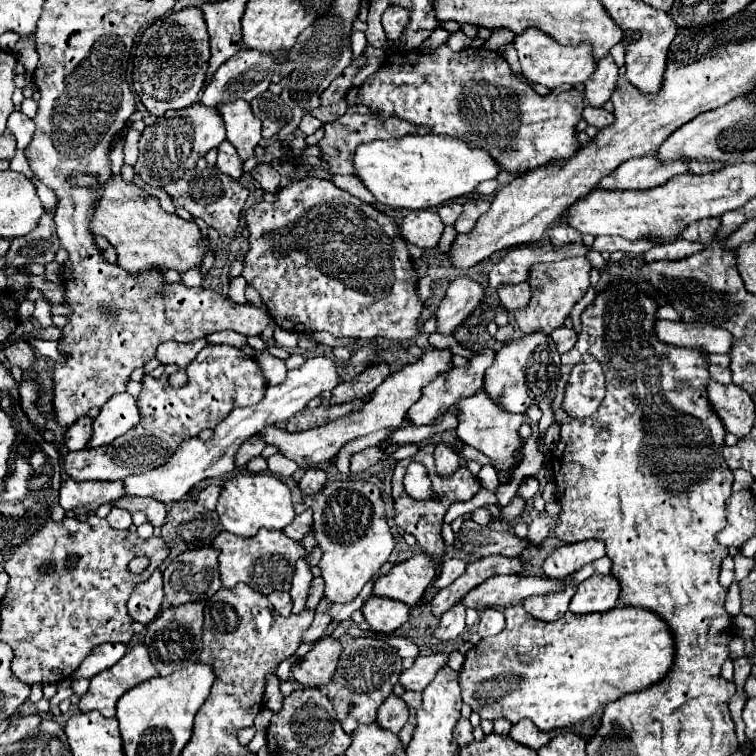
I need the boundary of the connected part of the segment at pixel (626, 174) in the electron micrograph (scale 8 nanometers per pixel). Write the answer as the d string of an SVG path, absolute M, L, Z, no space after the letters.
M657 153L635 157L617 167L615 173L601 179L601 189L625 191L625 189L651 189L667 183L671 177L691 173L683 161L661 163Z

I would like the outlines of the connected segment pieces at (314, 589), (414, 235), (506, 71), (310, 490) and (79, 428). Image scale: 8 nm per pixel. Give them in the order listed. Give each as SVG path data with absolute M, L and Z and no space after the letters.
M315 577L311 583L309 597L307 597L307 609L315 609L321 597L323 597L323 577Z
M411 211L403 219L403 227L399 227L399 233L405 243L433 249L443 233L443 223L435 211Z
M447 45L435 49L435 53L425 51L393 51L389 55L387 69L379 69L371 75L359 89L357 97L363 105L379 111L379 115L401 117L415 125L429 125L433 133L453 135L463 139L471 147L487 149L489 155L507 171L535 169L549 161L563 161L577 153L579 141L575 139L575 123L581 121L581 111L585 107L583 95L577 89L569 89L559 95L537 95L529 85L521 83L509 63L489 49L463 49L459 53L451 51Z
M309 469L299 481L299 489L303 495L317 495L319 491L323 491L325 481L327 481L327 475L323 471Z
M89 415L81 417L73 427L69 427L65 431L65 445L69 451L79 451L85 449L89 439L91 439L91 427L93 427L93 419Z

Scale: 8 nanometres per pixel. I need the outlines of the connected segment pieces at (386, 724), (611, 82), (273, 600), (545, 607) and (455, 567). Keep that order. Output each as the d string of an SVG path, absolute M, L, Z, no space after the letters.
M389 695L377 711L377 723L393 733L399 733L401 727L407 723L407 719L409 719L409 707L397 695Z
M611 55L597 61L597 71L585 83L585 97L593 107L601 107L605 101L611 99L611 93L617 85L617 71L619 67L615 65Z
M275 591L275 593L271 593L267 599L269 599L269 603L273 605L273 609L275 609L279 615L283 615L283 617L291 615L291 595L289 595L289 593L285 593L285 591Z
M567 581L559 591L547 593L547 595L535 595L531 599L525 599L525 611L531 613L535 619L541 621L557 621L565 615L571 597L575 595L577 585L573 581Z
M447 559L441 563L441 575L435 579L435 589L443 589L451 585L457 577L465 573L465 563L461 559Z

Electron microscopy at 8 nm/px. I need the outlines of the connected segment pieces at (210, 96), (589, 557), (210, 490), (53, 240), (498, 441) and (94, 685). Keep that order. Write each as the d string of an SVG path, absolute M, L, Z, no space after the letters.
M241 49L215 71L209 87L201 91L199 103L207 105L207 107L219 107L227 99L231 99L231 101L235 101L235 99L251 101L253 97L257 97L259 93L263 93L269 87L273 73L275 73L275 61L271 59L271 55L259 55L259 51Z
M581 541L581 543L563 545L547 557L543 571L551 579L563 579L603 555L605 555L605 545L601 541Z
M209 485L209 487L205 487L205 489L199 493L197 503L203 505L203 507L207 507L207 509L215 509L217 499L219 499L219 493L221 493L221 487L217 487L217 485Z
M45 213L39 225L31 233L15 237L11 241L11 247L5 257L7 265L31 265L31 263L47 265L53 261L51 255L55 255L57 249L59 249L59 239L55 233L53 215Z
M485 391L475 393L473 397L467 397L463 401L459 401L457 405L457 419L459 419L459 427L457 427L457 435L461 437L461 441L465 445L475 447L477 451L485 453L487 457L495 459L495 469L497 471L507 471L517 467L517 461L513 459L513 453L519 449L521 439L519 439L519 427L525 423L525 415L511 415L507 411L503 411L503 407L495 407L495 403L491 403L491 399L487 399Z
M135 643L135 645L121 657L119 663L115 663L113 667L109 667L107 671L103 671L103 673L99 673L99 675L95 675L95 677L91 679L91 687L89 687L89 691L81 697L79 709L81 709L83 713L95 709L95 711L103 713L105 717L113 717L113 715L115 715L115 703L119 701L119 697L121 697L123 693L127 693L127 691L133 689L135 685L139 685L139 683L143 683L143 681L147 681L147 679L153 679L153 677L157 677L157 675L159 675L159 671L155 671L145 643Z

